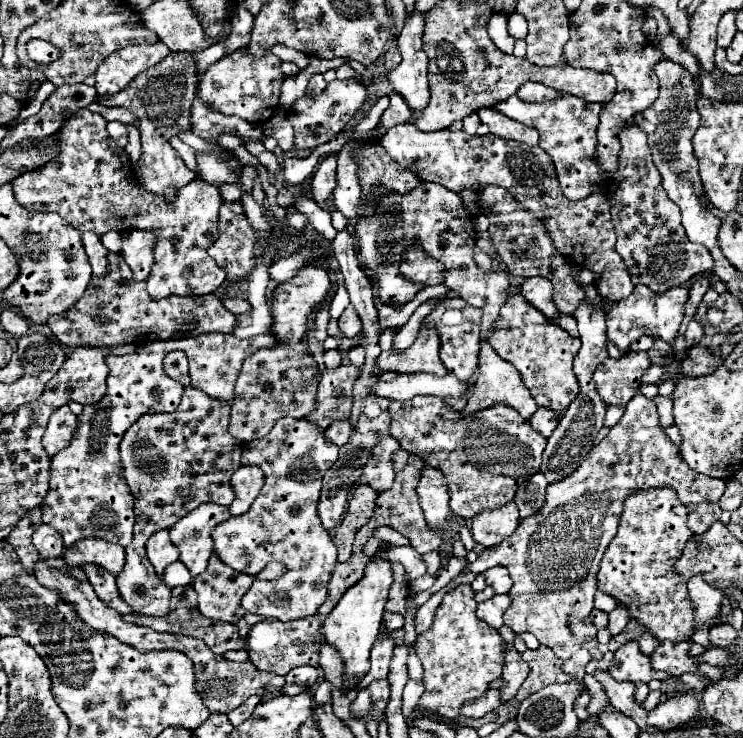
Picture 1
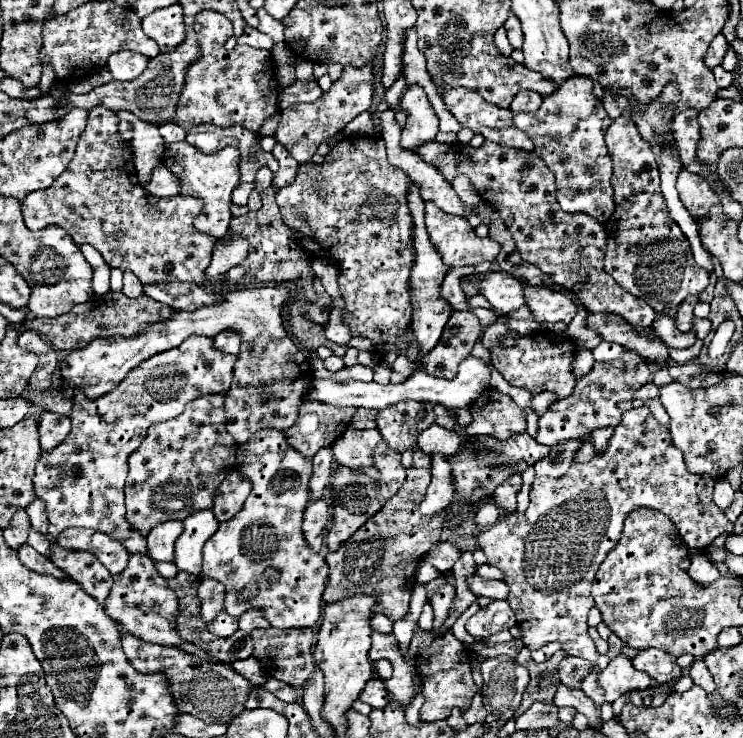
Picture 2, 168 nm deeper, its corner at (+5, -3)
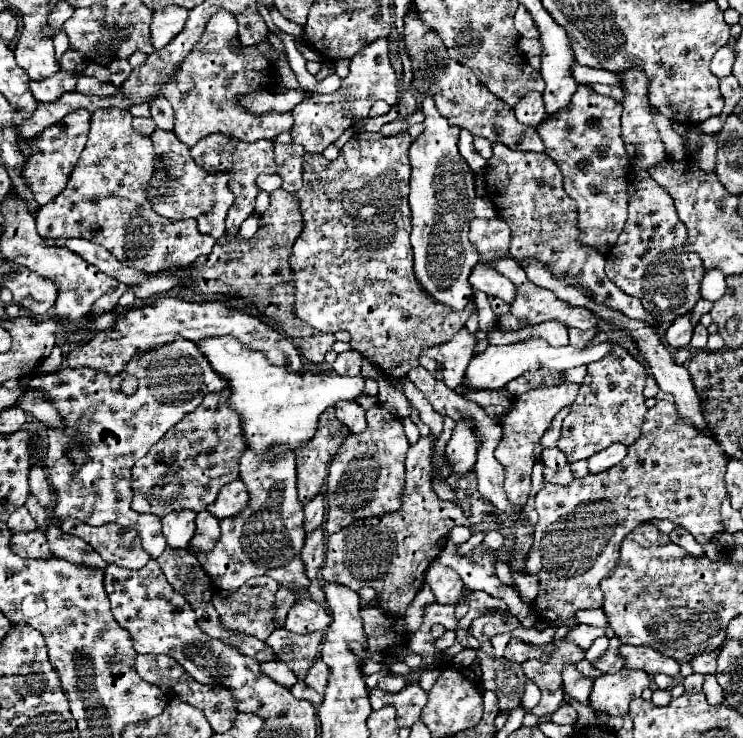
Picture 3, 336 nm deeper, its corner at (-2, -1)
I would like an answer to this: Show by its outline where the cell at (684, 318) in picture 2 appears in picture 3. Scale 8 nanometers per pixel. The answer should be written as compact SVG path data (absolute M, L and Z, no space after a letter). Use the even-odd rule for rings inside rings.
M687 313L685 317L679 317L677 321L673 321L673 325L665 331L665 341L673 349L683 349L689 345L691 335L693 335L693 325L689 319L691 319L691 315Z

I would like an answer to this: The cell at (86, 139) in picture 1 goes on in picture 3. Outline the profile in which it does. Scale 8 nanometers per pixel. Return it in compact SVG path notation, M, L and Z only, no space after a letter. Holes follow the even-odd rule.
M97 109L91 115L91 129L87 145L69 177L69 183L61 195L43 205L37 211L37 233L41 237L81 237L103 245L109 249L123 265L133 265L145 273L161 273L173 267L191 265L199 255L211 253L215 239L199 233L195 221L169 221L157 213L145 199L145 185L153 175L155 149L149 135L143 135L133 129L133 117L127 109ZM131 253L147 253L145 257L135 257L131 261Z

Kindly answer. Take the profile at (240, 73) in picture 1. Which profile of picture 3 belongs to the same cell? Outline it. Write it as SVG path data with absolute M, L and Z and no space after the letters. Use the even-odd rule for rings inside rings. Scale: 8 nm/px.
M223 9L217 11L209 19L199 43L175 69L175 79L163 85L161 89L161 93L175 109L173 133L187 147L193 147L199 139L211 133L223 133L227 137L235 137L239 141L249 141L249 143L259 139L273 141L277 135L293 127L291 113L249 115L245 113L243 107L237 105L237 95L249 93L253 89L265 89L271 85L271 81L263 81L261 77L271 69L271 63L263 57L263 53L269 49L269 43L265 41L253 47L233 47L233 39L237 37L237 31L236 18L231 13L225 13ZM245 75L257 75L259 79L251 77L247 81ZM249 83L255 83L255 87Z

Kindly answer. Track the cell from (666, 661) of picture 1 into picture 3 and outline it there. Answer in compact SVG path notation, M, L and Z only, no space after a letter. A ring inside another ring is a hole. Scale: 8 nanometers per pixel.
M621 645L619 647L621 657L625 659L625 669L641 669L647 675L679 675L679 663L675 659L669 659L655 651L653 647L633 647L633 645Z

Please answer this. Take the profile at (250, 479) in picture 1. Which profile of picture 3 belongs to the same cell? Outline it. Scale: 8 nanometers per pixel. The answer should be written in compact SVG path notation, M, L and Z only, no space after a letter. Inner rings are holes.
M237 479L233 483L221 487L221 491L217 495L217 501L211 503L207 507L207 511L217 519L225 519L225 517L233 517L241 509L245 509L247 501L249 501L249 493L247 493L243 481Z

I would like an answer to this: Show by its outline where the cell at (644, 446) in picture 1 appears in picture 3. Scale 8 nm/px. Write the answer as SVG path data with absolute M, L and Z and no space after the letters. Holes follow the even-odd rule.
M659 401L647 411L643 435L629 447L623 463L599 475L573 479L571 485L561 487L547 483L535 497L539 523L533 547L527 555L527 569L539 577L539 597L533 607L537 619L547 623L565 621L569 627L573 627L573 617L579 609L599 609L603 605L599 581L617 565L619 545L625 539L625 535L645 521L669 519L675 525L685 527L701 545L711 543L713 535L725 529L719 513L719 507L727 497L727 487L723 479L725 471L727 459L721 445L717 445L717 441L707 433L697 431L691 421L683 421L677 413L675 403Z

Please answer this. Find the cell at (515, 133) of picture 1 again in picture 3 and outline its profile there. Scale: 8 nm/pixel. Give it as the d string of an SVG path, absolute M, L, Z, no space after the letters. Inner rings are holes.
M411 7L409 13L405 15L403 41L413 65L413 89L419 91L421 95L433 97L439 113L449 121L449 125L467 129L473 137L485 137L491 143L503 143L513 151L535 151L535 153L545 151L545 145L535 127L521 125L515 119L513 109L505 105L505 101L489 93L489 89L481 85L481 81L465 65L447 57L443 41L431 27L427 27L421 21L415 7Z

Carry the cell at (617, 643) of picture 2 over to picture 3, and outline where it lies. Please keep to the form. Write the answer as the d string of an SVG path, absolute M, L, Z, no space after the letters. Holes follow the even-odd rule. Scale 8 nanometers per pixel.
M613 637L613 639L609 641L609 649L605 651L605 655L599 657L599 659L593 663L601 673L617 673L617 671L623 669L623 665L621 665L621 655L617 655L619 645L621 645L621 641L619 641L617 637Z

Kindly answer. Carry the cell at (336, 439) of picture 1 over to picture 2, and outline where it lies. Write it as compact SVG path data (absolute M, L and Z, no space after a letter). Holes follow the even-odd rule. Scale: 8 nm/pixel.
M322 447L314 459L314 473L310 479L310 501L318 499L318 495L322 495L324 487L328 485L330 479L330 463L332 463L332 447Z

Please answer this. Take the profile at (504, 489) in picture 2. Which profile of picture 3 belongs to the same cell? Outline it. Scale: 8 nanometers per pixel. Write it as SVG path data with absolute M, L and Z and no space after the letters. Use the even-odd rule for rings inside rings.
M563 383L563 385L545 385L531 389L515 399L513 409L501 419L503 427L503 439L497 447L497 461L505 469L505 491L511 503L525 505L531 491L531 467L535 463L535 443L543 437L543 433L551 427L553 417L557 411L561 411L565 405L571 405L577 397L579 385L575 383Z

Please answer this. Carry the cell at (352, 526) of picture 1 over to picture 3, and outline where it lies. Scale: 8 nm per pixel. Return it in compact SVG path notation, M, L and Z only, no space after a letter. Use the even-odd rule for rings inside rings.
M375 405L367 411L367 431L351 435L343 441L335 453L327 475L327 533L337 533L355 519L385 515L401 509L401 493L405 487L405 453L409 441L403 433L403 425L389 409Z

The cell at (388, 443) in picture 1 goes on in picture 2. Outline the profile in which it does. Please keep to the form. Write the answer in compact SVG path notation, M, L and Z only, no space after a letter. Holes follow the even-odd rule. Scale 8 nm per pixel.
M346 429L334 443L334 459L352 469L360 471L372 479L378 479L378 469L374 467L374 449L382 441L382 435L378 429L370 431L356 431Z

